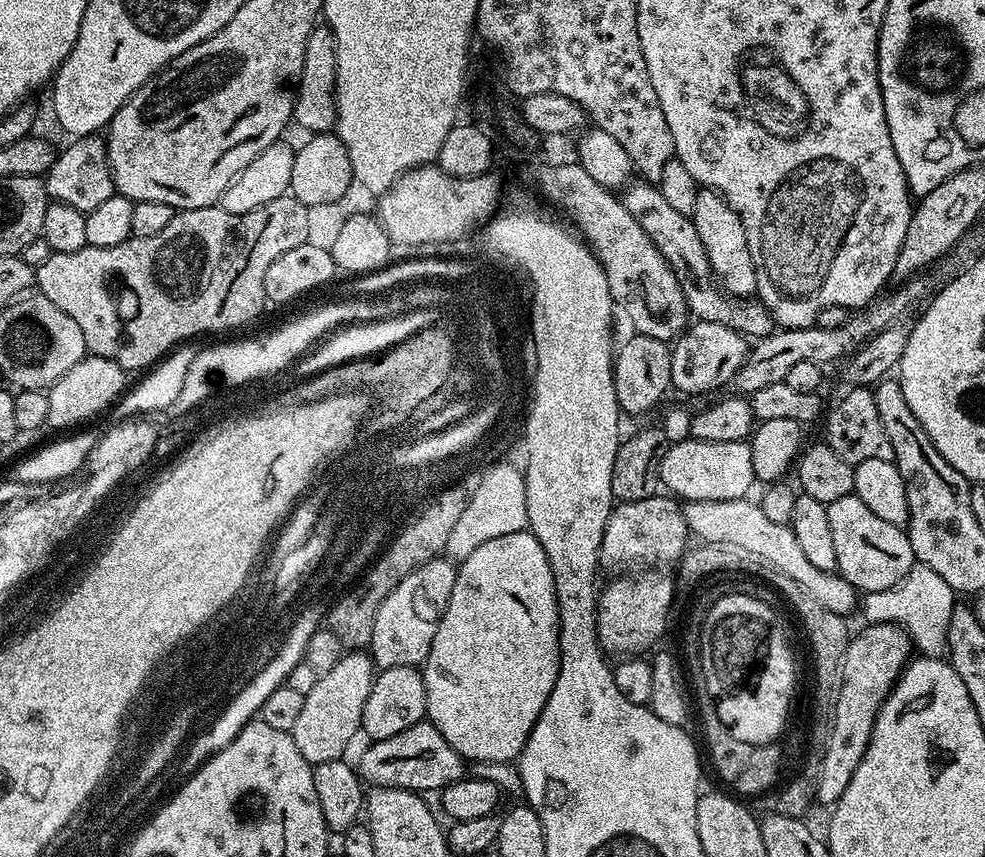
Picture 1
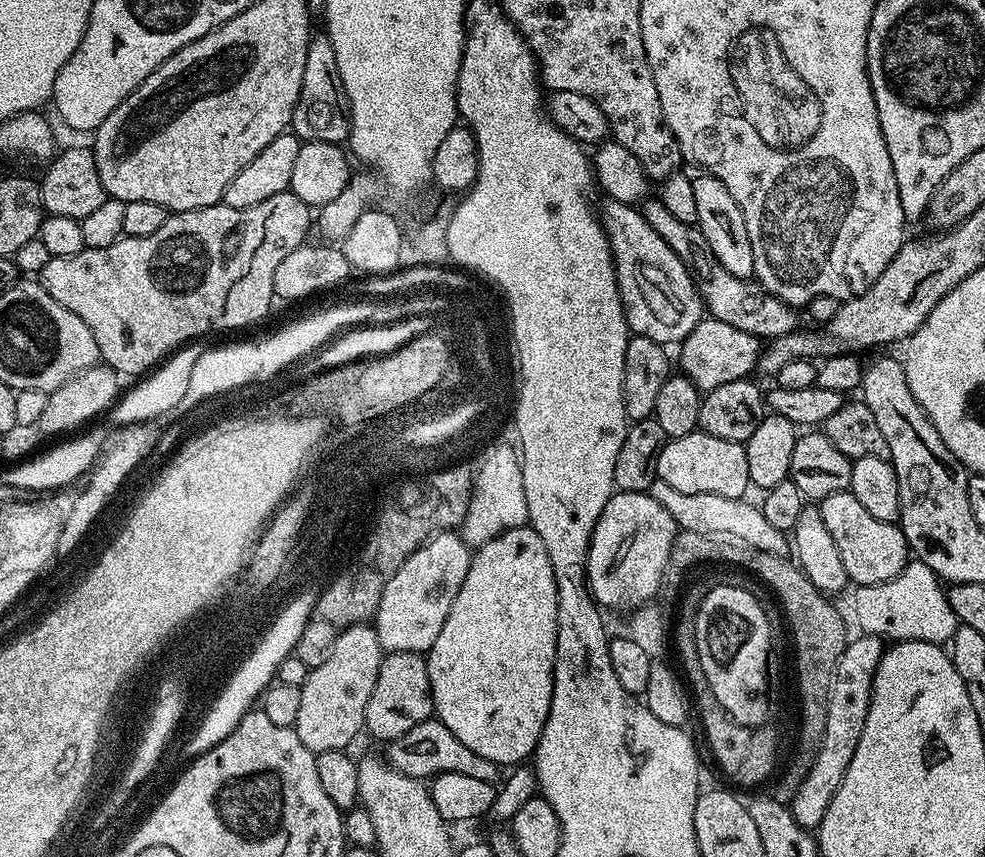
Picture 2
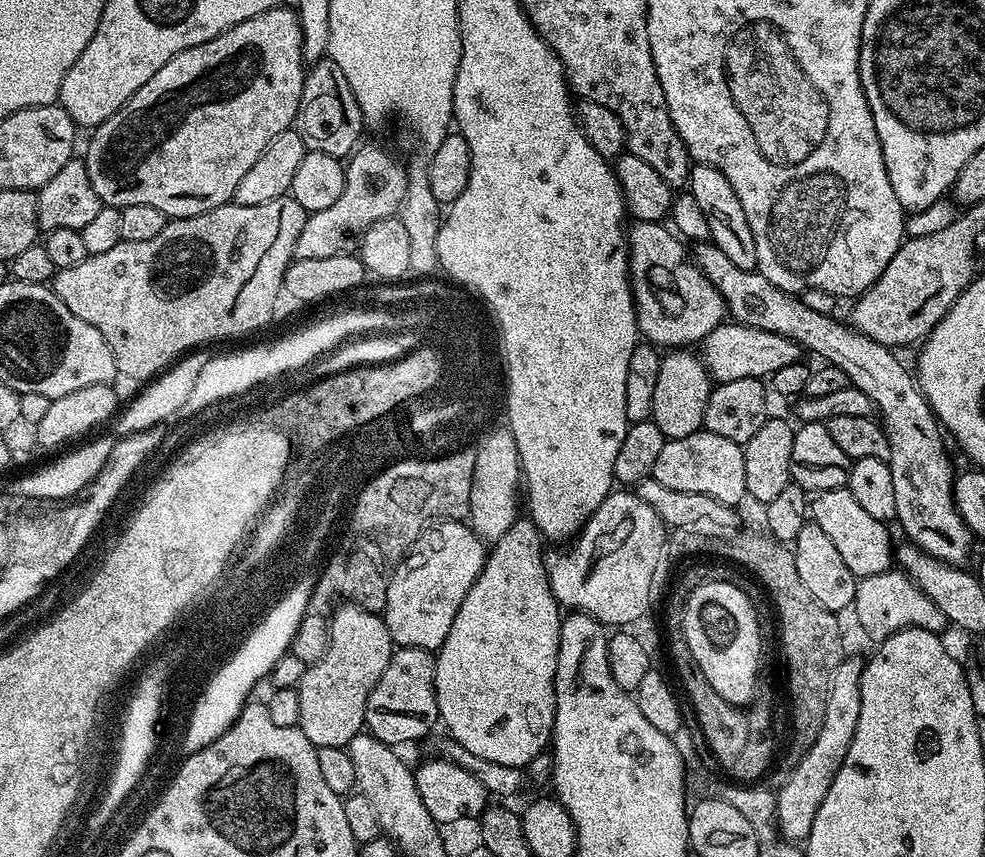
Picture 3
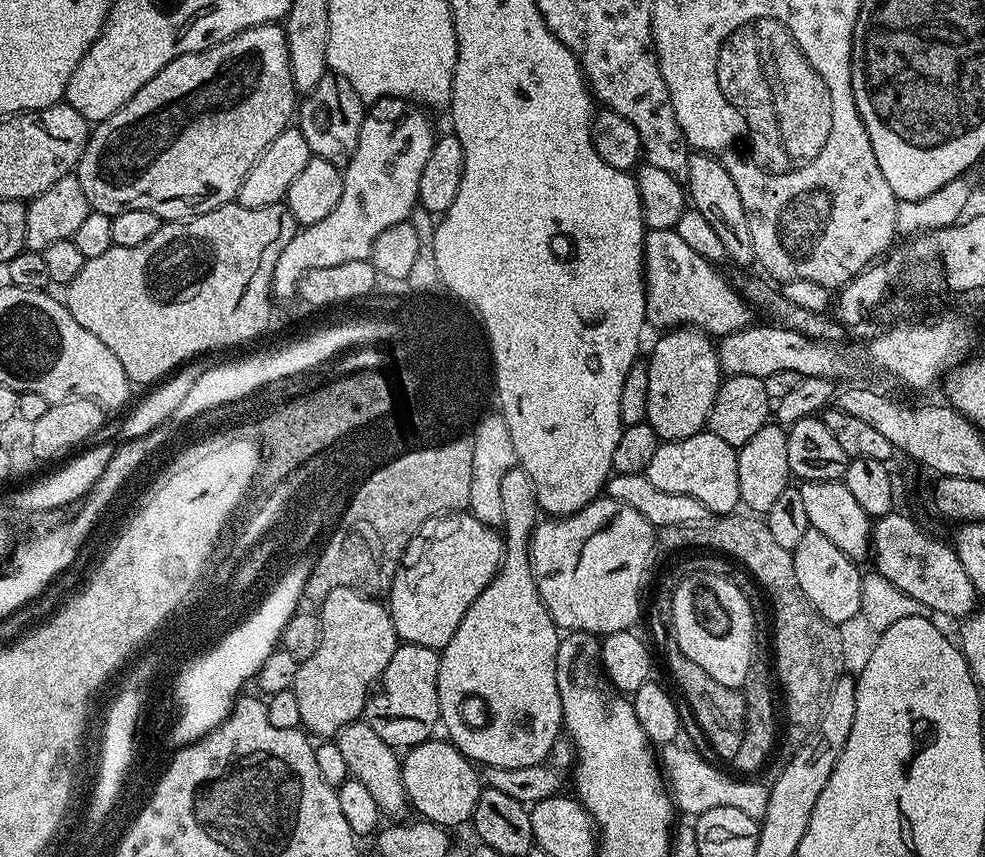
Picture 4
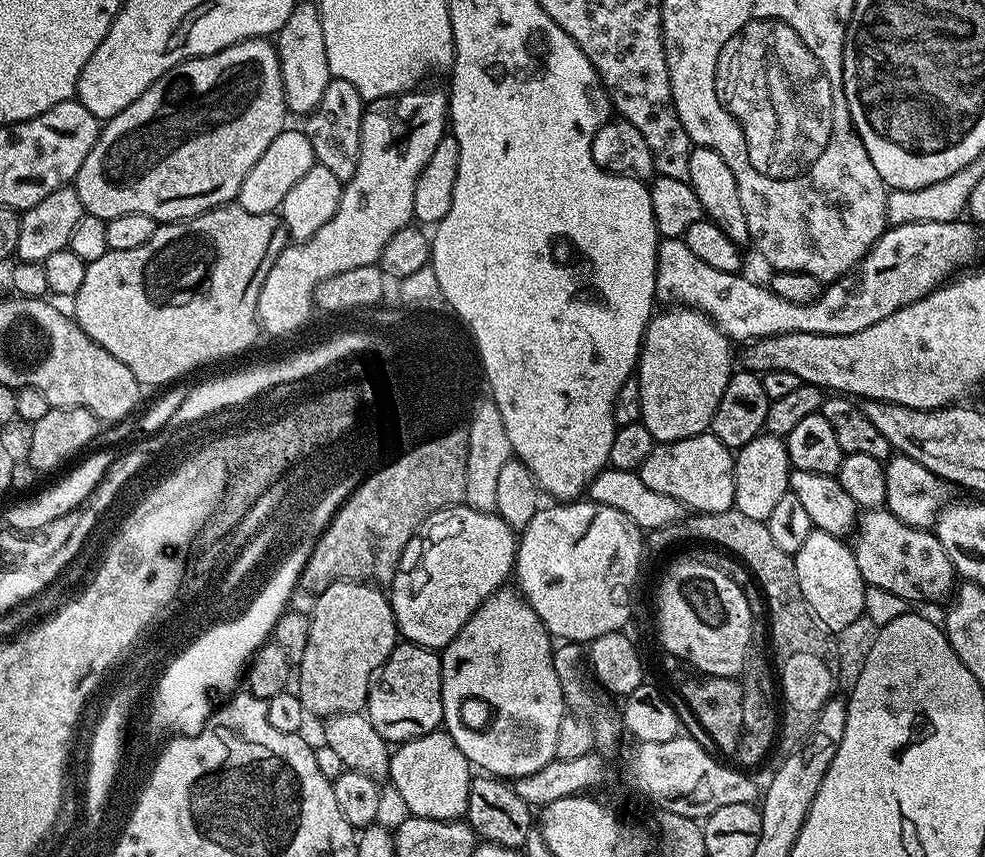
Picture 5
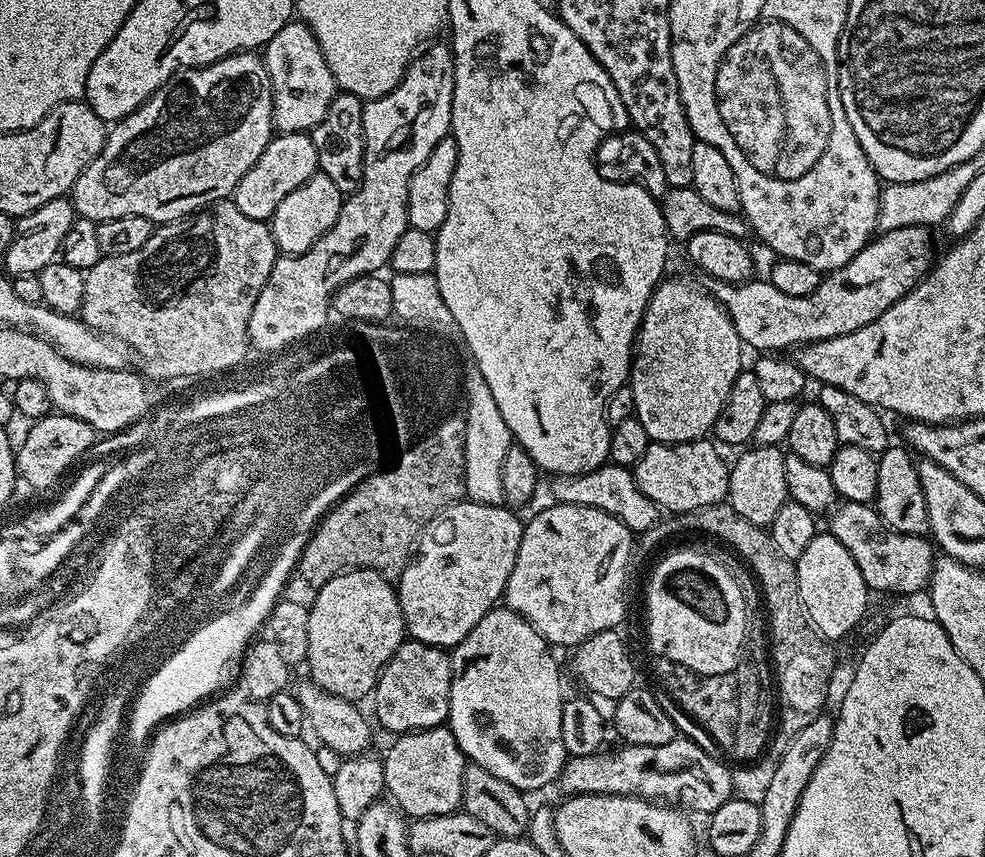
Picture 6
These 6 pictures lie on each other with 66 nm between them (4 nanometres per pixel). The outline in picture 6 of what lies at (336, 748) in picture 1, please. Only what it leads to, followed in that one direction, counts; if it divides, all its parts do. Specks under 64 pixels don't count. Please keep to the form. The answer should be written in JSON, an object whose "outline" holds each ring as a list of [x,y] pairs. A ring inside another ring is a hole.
{"outline":[[[349,568],[330,578],[330,582],[323,584],[313,596],[316,597],[310,600],[308,610],[310,650],[306,661],[306,669],[312,675],[309,676],[311,683],[317,684],[332,696],[360,702],[367,692],[369,695],[375,689],[380,671],[406,639],[402,606],[396,597],[393,581],[369,568]]]}

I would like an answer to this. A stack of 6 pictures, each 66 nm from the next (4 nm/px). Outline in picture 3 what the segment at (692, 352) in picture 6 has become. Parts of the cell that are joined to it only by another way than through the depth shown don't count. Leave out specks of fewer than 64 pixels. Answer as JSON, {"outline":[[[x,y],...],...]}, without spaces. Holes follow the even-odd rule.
{"outline":[[[672,350],[658,366],[658,382],[654,385],[654,406],[651,420],[662,430],[665,438],[686,438],[704,428],[706,402],[710,398],[714,381],[704,369],[704,361],[695,351]]]}

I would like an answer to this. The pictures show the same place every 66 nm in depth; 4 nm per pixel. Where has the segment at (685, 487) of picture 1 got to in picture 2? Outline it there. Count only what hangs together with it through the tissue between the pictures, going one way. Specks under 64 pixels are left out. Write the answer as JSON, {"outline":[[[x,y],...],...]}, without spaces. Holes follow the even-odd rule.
{"outline":[[[697,430],[665,443],[662,454],[658,454],[656,479],[666,482],[666,486],[674,486],[674,490],[682,490],[682,494],[722,494],[722,498],[741,498],[747,493],[744,491],[749,491],[750,488],[746,470],[746,450],[743,444],[726,442],[726,438],[714,438],[714,434]]]}

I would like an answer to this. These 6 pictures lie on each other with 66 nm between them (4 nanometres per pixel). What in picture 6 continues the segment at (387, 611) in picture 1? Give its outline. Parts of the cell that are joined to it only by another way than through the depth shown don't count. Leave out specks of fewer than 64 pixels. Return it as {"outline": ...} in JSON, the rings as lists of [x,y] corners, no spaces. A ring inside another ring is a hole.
{"outline":[[[465,498],[446,506],[424,527],[418,547],[395,585],[404,626],[411,639],[451,650],[474,630],[474,626],[478,626],[478,622],[482,622],[490,609],[501,603],[504,588],[514,570],[514,558],[518,558],[518,546],[522,546],[525,525],[525,521],[519,520],[511,511],[515,512],[508,506],[479,504]]]}

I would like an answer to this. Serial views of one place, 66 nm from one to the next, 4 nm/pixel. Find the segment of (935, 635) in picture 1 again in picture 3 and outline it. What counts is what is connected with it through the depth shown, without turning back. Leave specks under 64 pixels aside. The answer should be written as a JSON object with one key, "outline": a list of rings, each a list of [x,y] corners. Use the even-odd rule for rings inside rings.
{"outline":[[[902,570],[861,577],[856,584],[852,614],[873,642],[885,640],[890,634],[904,628],[926,629],[938,634],[948,624],[942,610]]]}

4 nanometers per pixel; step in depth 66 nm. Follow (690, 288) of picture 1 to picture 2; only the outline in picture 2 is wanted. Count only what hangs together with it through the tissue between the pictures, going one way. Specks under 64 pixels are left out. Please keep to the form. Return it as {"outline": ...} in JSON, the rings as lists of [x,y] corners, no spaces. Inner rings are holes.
{"outline":[[[658,198],[649,199],[642,208],[644,217],[654,230],[665,239],[678,258],[687,266],[700,296],[704,299],[707,313],[718,321],[727,322],[738,330],[746,330],[746,334],[755,336],[761,342],[778,338],[782,334],[790,334],[801,327],[797,309],[770,294],[755,279],[738,279],[730,274],[721,263],[714,258],[714,252],[697,225],[684,223],[674,217]]]}

